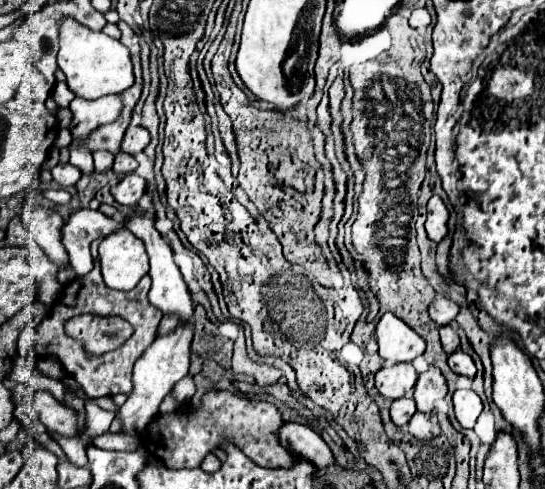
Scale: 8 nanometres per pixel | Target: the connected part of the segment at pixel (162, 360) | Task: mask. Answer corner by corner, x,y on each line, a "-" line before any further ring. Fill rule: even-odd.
194,322
190,324
178,324
176,330
158,336
152,346
146,348
146,352
136,360
134,364
134,392
126,400
126,404
118,410
118,416
124,420
124,430
132,436
138,436
138,430
142,430
154,414
158,414
158,406
164,400
164,396
174,388
174,384
188,374
190,368
190,344
194,336

